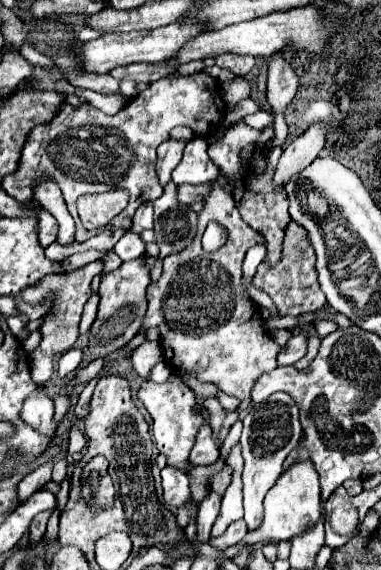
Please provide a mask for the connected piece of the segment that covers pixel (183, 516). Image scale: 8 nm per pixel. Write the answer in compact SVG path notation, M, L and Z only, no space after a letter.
M189 501L181 509L177 509L177 521L179 521L179 525L187 527L187 523L193 519L193 515L197 515L197 507L191 507L191 501Z

